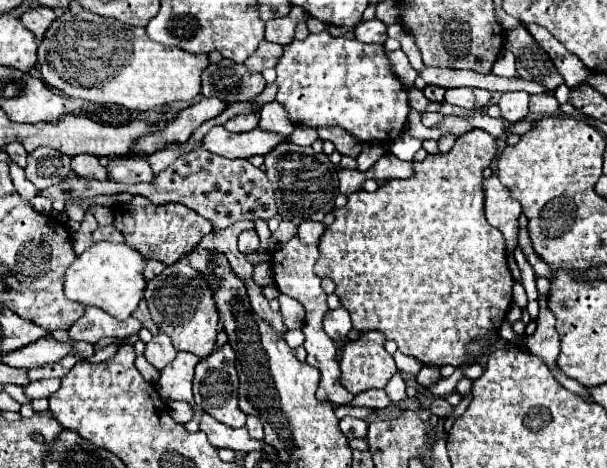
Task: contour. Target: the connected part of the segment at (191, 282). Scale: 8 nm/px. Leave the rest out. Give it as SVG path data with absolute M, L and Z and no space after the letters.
M177 261L157 277L147 283L145 299L149 305L149 313L155 325L165 331L177 351L189 351L199 357L207 357L215 351L215 337L217 337L217 309L213 305L211 289L201 273L197 273L189 263Z

